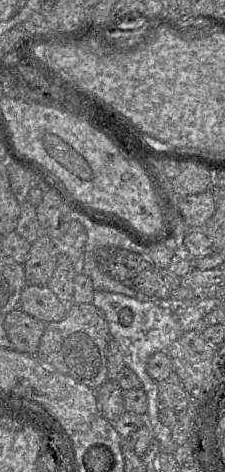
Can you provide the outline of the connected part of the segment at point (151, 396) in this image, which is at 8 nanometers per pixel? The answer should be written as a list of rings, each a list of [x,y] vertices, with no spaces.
[[[95,291],[92,303],[103,311],[110,329],[110,339],[113,338],[118,343],[125,367],[133,370],[141,381],[141,388],[147,396],[146,424],[151,430],[151,437],[157,439],[162,452],[174,453],[178,445],[172,439],[171,428],[159,420],[157,382],[146,371],[149,357],[159,351],[167,351],[184,333],[175,320],[173,305],[155,305],[149,301],[140,301],[124,294],[105,291]]]

